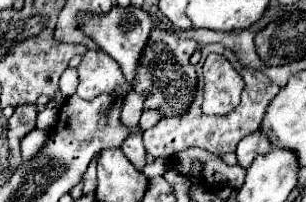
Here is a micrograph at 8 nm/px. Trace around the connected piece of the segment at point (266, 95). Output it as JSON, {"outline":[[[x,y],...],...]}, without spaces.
{"outline":[[[242,68],[238,70],[244,76],[244,92],[242,92],[242,102],[240,106],[226,114],[226,116],[206,116],[200,112],[200,86],[196,90],[196,98],[194,104],[190,106],[190,110],[182,116],[182,118],[168,118],[168,120],[160,120],[156,126],[144,130],[144,146],[146,152],[152,154],[154,158],[170,158],[174,152],[190,148],[190,146],[198,146],[204,148],[216,156],[222,156],[226,152],[234,152],[236,144],[250,132],[260,128],[260,122],[264,118],[264,112],[268,108],[268,104],[274,100],[274,96],[280,92],[280,86],[274,84],[266,74],[262,72],[254,72],[254,68]]]}

